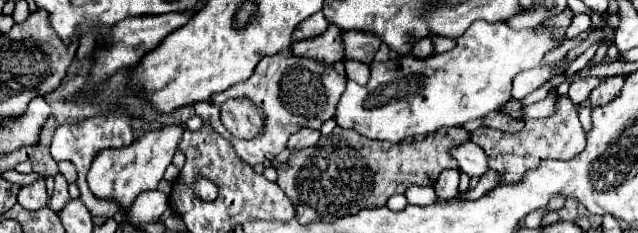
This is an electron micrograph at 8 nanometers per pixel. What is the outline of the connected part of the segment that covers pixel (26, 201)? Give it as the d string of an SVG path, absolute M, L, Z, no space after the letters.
M39 178L39 180L35 180L33 184L23 186L21 192L19 192L19 196L17 196L17 200L19 200L19 204L21 204L25 210L29 210L29 212L35 212L35 210L39 210L39 208L45 208L47 202L49 202L49 196L47 196L47 192L45 192L45 180Z

